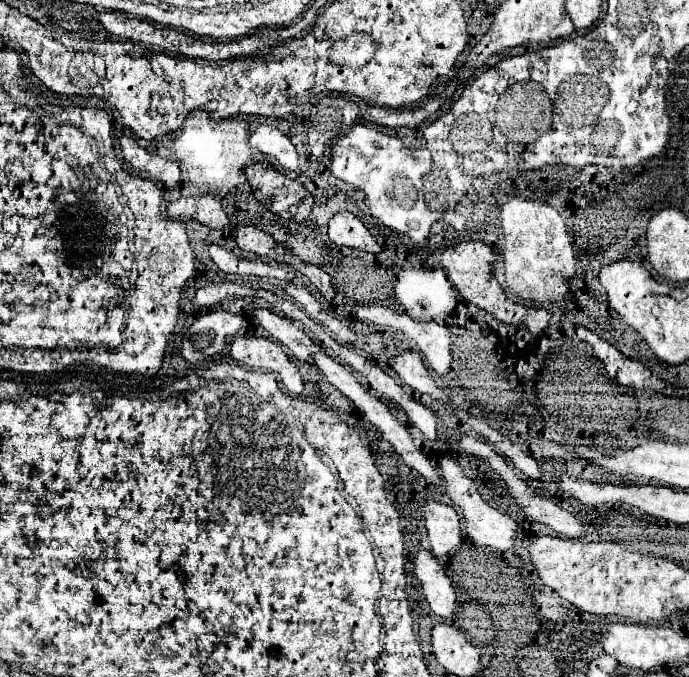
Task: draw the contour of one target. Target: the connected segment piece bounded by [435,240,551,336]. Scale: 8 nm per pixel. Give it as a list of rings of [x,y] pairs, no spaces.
[[[467,240],[467,242],[461,242],[461,244],[453,246],[453,248],[441,250],[435,258],[441,262],[441,266],[445,268],[447,276],[451,278],[451,282],[455,284],[455,288],[459,290],[459,294],[465,300],[469,300],[469,302],[477,304],[479,308],[483,308],[485,312],[493,314],[493,318],[497,318],[499,322],[525,328],[531,336],[537,336],[547,326],[547,322],[551,318],[551,312],[547,312],[543,308],[535,310],[535,308],[527,308],[527,306],[515,304],[515,302],[511,302],[505,296],[505,292],[501,290],[501,286],[497,284],[495,276],[493,276],[493,264],[497,262],[497,254],[493,252],[491,246]]]

